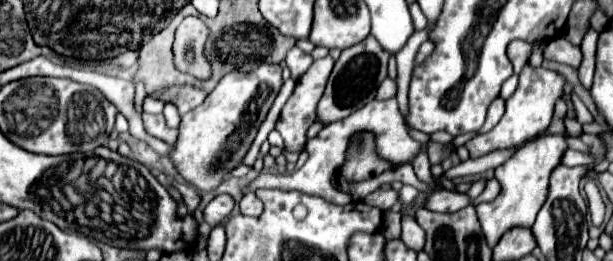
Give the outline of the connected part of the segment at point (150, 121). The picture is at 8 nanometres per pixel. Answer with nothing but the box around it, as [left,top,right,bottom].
[143,114,179,144]

